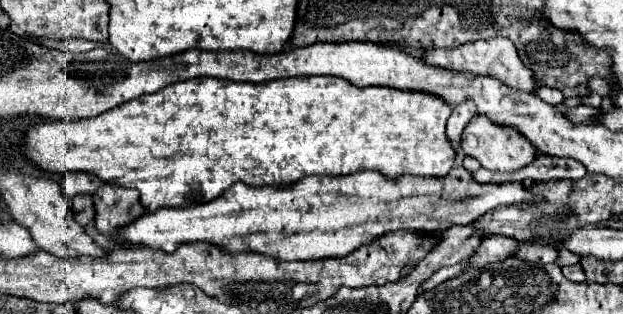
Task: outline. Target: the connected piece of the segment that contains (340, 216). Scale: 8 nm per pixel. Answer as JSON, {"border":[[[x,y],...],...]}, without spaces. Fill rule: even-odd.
{"border":[[[455,166],[443,178],[415,178],[415,176],[401,176],[397,180],[389,180],[379,172],[357,172],[349,176],[329,178],[329,176],[307,176],[295,182],[295,186],[263,186],[251,188],[243,182],[233,184],[227,188],[225,194],[219,198],[193,206],[193,208],[179,208],[179,210],[157,210],[155,214],[143,214],[137,222],[125,226],[121,230],[123,240],[131,244],[141,244],[147,248],[159,248],[165,252],[175,252],[179,244],[185,242],[211,242],[227,252],[259,252],[279,260],[321,260],[333,256],[345,256],[359,248],[361,244],[369,244],[385,232],[391,230],[423,230],[427,234],[441,234],[455,224],[471,224],[479,216],[497,206],[509,206],[517,202],[533,202],[533,198],[541,200],[539,196],[531,194],[521,184],[479,184],[471,178],[471,174]]]}

